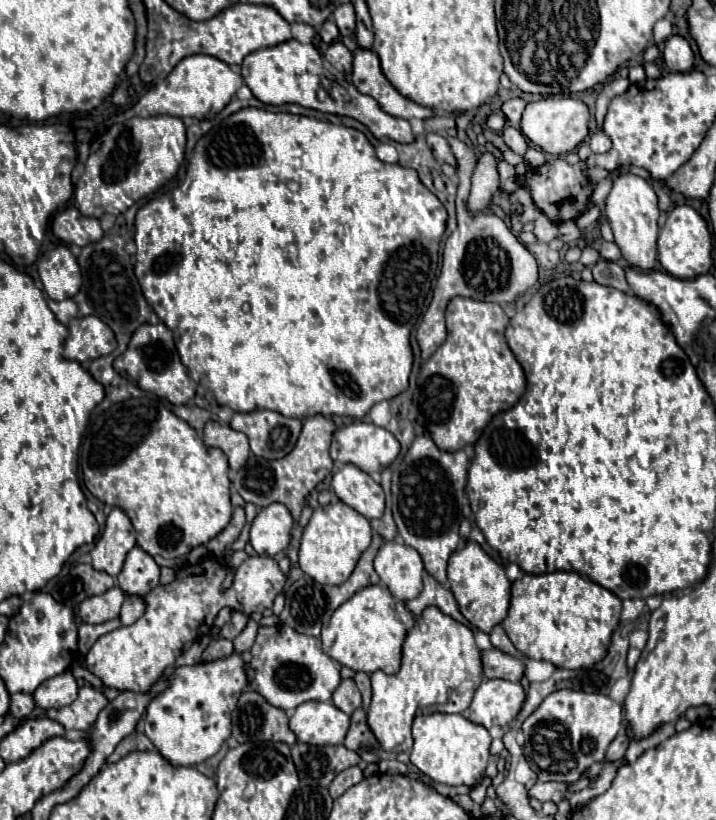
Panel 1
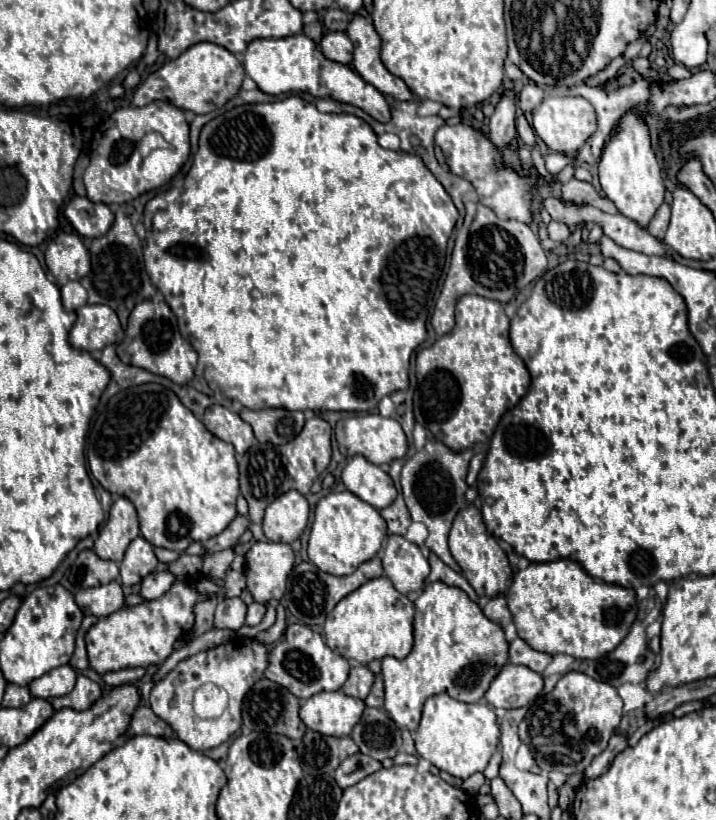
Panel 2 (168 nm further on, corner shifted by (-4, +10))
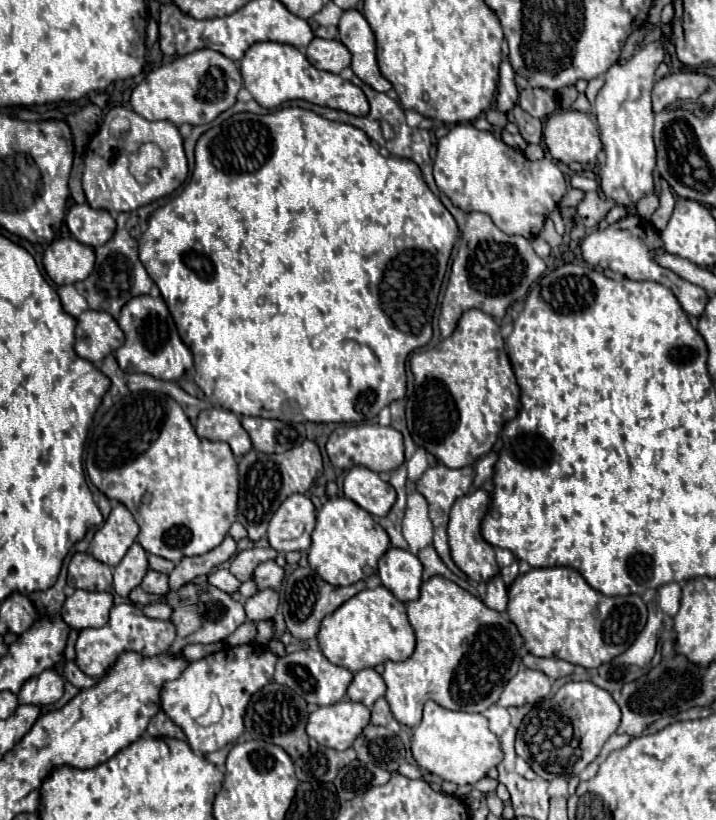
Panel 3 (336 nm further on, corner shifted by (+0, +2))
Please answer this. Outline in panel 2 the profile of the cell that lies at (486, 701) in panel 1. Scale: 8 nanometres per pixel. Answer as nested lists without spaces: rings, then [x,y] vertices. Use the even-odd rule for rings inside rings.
[[[505,665],[491,681],[483,699],[495,709],[515,709],[529,705],[541,693],[541,689],[543,677],[539,673],[533,673],[523,665]]]

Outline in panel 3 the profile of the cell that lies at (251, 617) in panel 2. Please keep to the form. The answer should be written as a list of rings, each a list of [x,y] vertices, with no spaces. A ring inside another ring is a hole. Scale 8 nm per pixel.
[[[263,589],[257,595],[249,597],[245,601],[245,611],[247,611],[247,619],[249,621],[261,621],[261,619],[269,619],[275,615],[277,611],[277,601],[279,593],[275,589]]]

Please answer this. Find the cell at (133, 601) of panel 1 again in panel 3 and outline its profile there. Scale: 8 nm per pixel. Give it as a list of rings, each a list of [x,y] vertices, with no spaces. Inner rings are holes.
[[[149,569],[141,581],[141,587],[153,595],[165,595],[169,591],[169,577],[165,573]]]

